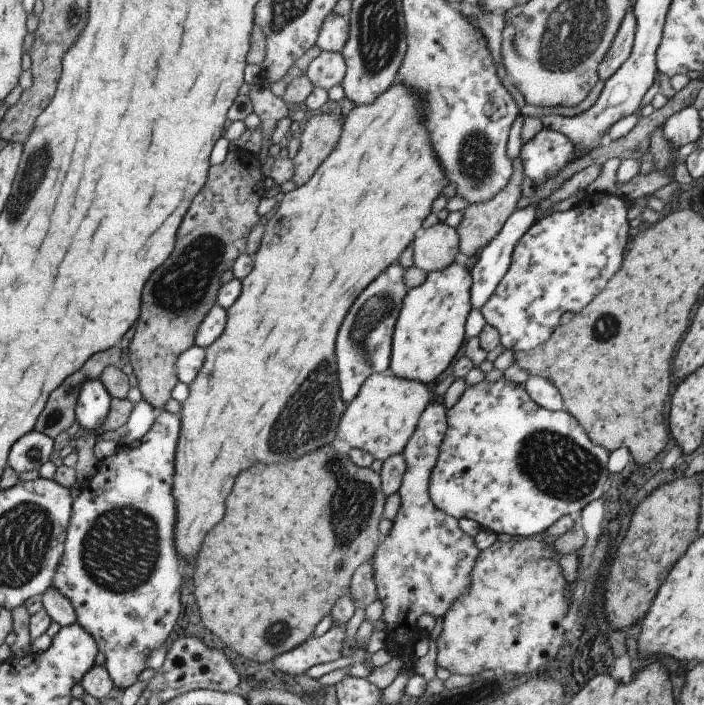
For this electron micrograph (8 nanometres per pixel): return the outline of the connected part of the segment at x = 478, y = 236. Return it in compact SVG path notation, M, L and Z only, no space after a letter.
M517 163L509 182L498 193L495 193L490 199L482 203L472 204L463 209L463 218L455 228L459 235L458 250L461 258L469 258L469 256L477 254L479 250L487 246L490 240L497 236L503 223L517 208L518 198L522 194L520 190L521 175L521 166Z

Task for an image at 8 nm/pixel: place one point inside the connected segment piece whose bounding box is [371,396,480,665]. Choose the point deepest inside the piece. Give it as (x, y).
(423, 564)

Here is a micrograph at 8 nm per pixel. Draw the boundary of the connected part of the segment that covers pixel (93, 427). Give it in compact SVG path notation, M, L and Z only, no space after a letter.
M98 378L85 380L81 384L74 406L74 417L84 428L83 433L96 433L100 429L111 399Z

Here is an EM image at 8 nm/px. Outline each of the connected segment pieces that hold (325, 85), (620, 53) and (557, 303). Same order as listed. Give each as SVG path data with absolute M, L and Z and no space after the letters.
M321 51L320 54L311 60L303 73L311 81L313 87L328 91L332 86L339 85L344 75L344 60L340 53Z
M627 10L609 45L608 51L604 54L599 66L597 66L596 75L601 82L605 82L629 56L634 37L635 23L634 14Z
M592 193L565 211L555 211L537 219L516 242L510 265L497 283L491 296L480 306L484 321L498 330L499 344L512 351L528 351L544 343L556 330L559 316L565 312L579 312L595 294L599 294L607 280L619 270L623 248L629 242L629 223L625 213L629 201L624 196Z

